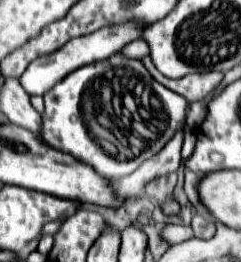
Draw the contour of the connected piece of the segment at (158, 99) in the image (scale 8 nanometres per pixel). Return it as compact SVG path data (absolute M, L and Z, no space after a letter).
M122 52L112 54L104 62L94 62L74 70L52 88L50 94L44 94L46 110L42 114L42 136L48 144L56 150L64 150L72 154L76 160L94 168L102 178L116 180L126 174L132 174L144 160L158 154L170 138L176 134L180 124L186 116L186 98L176 96L172 90L158 84L148 70L144 68L142 60L126 58Z

